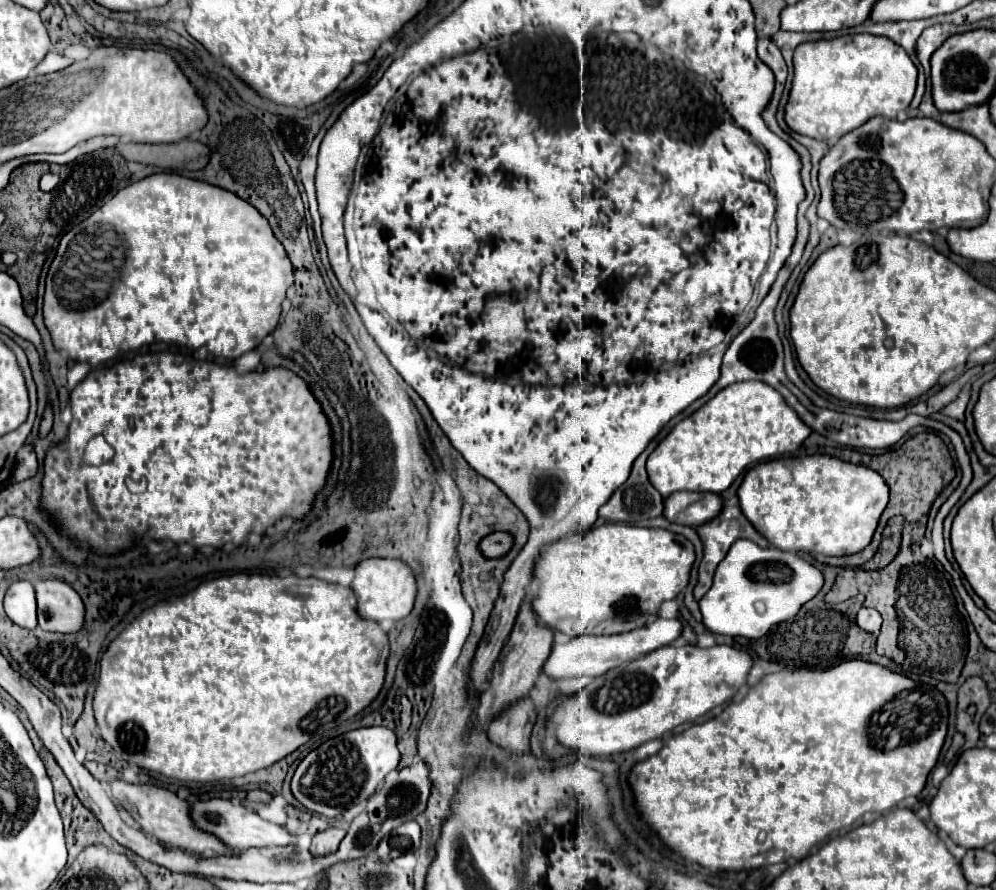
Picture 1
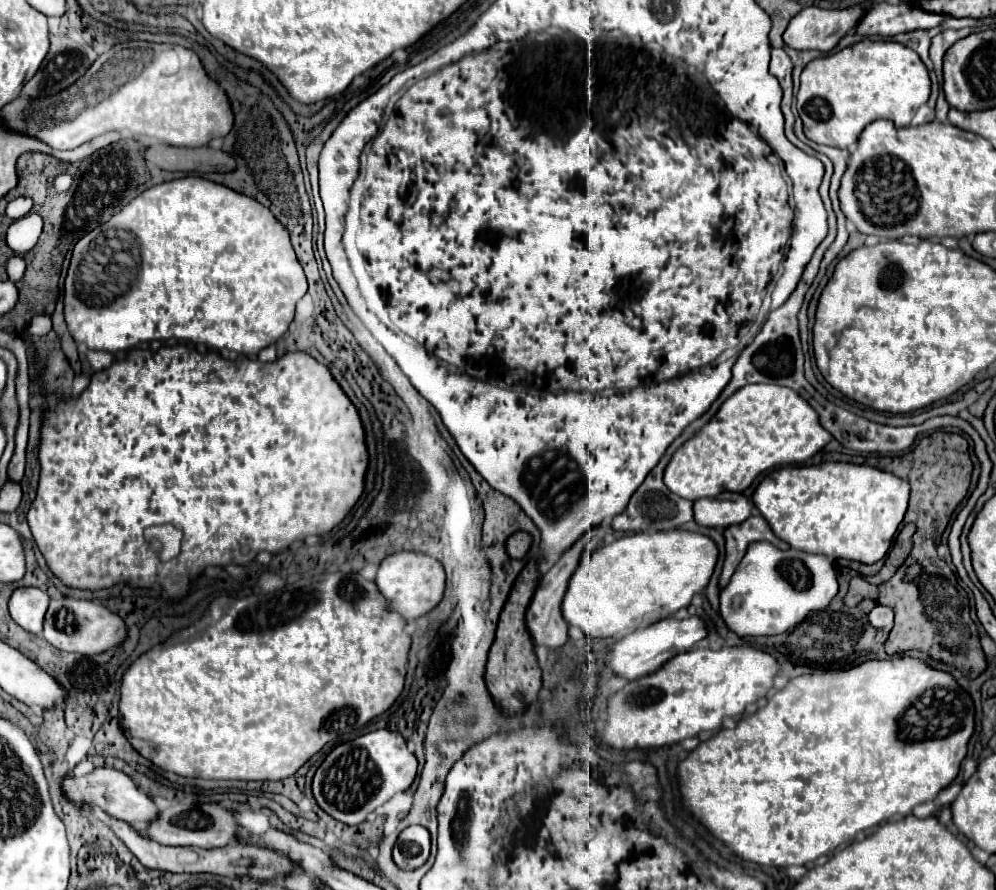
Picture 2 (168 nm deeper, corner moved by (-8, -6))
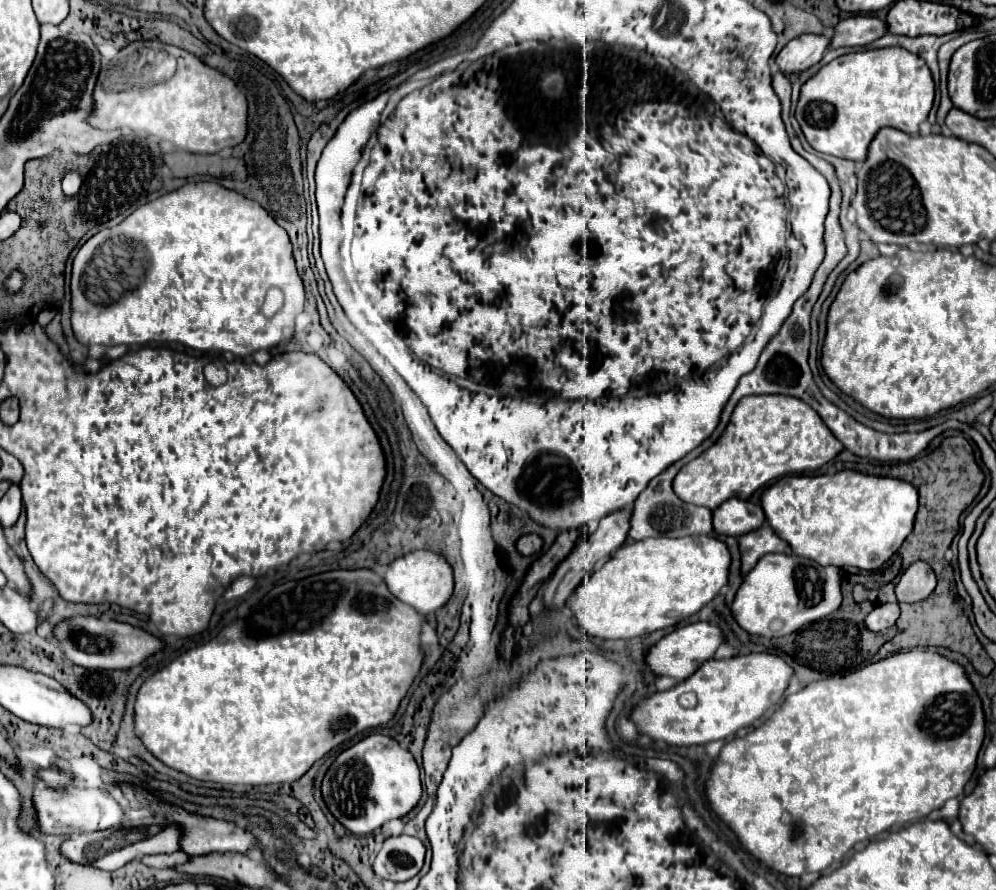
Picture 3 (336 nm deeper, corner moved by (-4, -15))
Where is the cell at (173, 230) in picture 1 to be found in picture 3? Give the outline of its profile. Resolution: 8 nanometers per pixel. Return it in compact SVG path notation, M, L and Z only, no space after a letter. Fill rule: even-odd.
M215 182L185 184L179 190L173 190L153 202L139 206L121 224L117 224L109 230L101 230L93 238L89 238L79 248L79 252L73 260L73 270L71 270L71 326L73 326L75 338L85 346L179 342L179 344L195 348L195 350L217 350L217 352L231 352L235 356L249 356L257 350L269 350L269 348L277 346L281 340L289 340L293 336L295 316L303 310L303 304L305 304L305 290L303 290L303 282L295 270L295 260L293 260L289 236L285 236L285 230L259 204L253 204L253 200L247 200L245 196L241 196L233 190L225 190L223 186L219 186ZM271 286L277 286L283 290L285 304L273 318L267 318L267 316L263 316L261 306L263 306L265 292Z

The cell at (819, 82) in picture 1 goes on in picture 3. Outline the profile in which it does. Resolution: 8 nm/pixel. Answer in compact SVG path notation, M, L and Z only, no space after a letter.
M881 48L881 50L861 50L835 58L823 66L815 76L811 76L803 86L795 110L795 118L807 138L807 142L823 154L837 158L847 158L853 162L863 162L867 156L867 146L875 132L885 126L903 130L907 134L919 134L919 124L927 118L935 98L935 84L925 62L905 48Z

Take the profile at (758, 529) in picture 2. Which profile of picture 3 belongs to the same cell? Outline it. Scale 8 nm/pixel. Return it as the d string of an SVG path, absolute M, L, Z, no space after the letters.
M765 522L761 528L739 536L739 552L741 552L741 576L745 576L761 556L769 552L791 554L791 548Z

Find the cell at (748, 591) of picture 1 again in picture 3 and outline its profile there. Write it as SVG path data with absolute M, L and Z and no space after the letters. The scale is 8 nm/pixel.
M767 554L763 556L755 568L745 576L741 582L735 600L731 604L731 614L735 622L749 634L775 638L775 636L787 636L805 626L807 622L815 622L831 612L835 612L841 604L841 572L835 566L821 566L813 560L799 558L799 556L785 556L785 554Z

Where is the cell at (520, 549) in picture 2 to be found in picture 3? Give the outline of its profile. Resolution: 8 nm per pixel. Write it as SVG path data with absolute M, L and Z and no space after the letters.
M527 534L517 540L517 552L523 556L531 556L531 554L539 552L541 546L543 546L543 540L537 534Z

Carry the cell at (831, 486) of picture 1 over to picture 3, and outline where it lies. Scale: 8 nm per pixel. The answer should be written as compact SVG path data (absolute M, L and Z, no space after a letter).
M841 470L833 476L783 476L761 494L761 508L775 534L785 540L793 554L817 560L821 566L855 566L861 570L881 568L913 530L917 512L917 490L903 480L869 476L855 470Z

